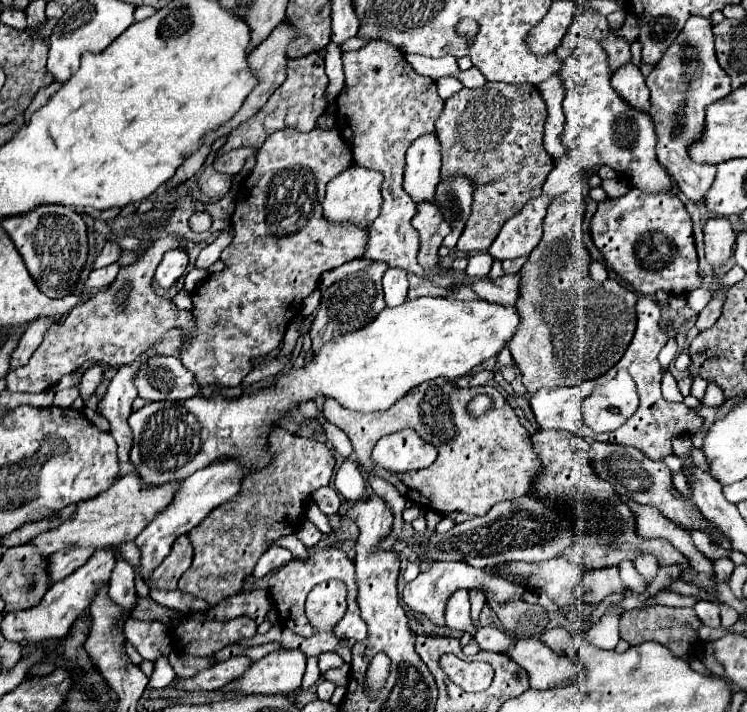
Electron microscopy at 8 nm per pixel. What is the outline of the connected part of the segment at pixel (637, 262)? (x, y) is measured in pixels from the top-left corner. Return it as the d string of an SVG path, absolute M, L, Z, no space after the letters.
M633 187L623 197L601 201L591 219L591 235L605 263L639 293L653 295L657 289L665 289L687 295L699 287L691 217L673 193L645 193Z

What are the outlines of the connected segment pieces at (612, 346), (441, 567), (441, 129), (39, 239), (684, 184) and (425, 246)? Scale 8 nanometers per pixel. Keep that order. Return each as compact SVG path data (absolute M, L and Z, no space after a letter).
M565 195L553 199L543 221L543 239L521 269L523 283L517 303L521 323L509 341L509 349L521 369L523 385L529 395L543 387L579 385L581 381L607 373L623 357L635 335L635 303L639 295L633 293L631 323L631 291L617 285L615 279L605 279L605 283L593 281L589 277L591 259L587 248L583 243L578 249L573 247L573 229L583 217L583 199L569 199Z
M431 563L429 571L419 573L419 577L411 583L407 583L405 591L403 591L403 601L409 605L409 609L427 615L427 619L433 625L443 627L445 625L445 603L451 597L451 593L455 593L457 589L479 589L487 595L487 599L505 603L509 599L519 599L521 591L525 591L525 587L515 587L513 583L503 583L503 579L491 579L491 575L485 573L485 569L475 569L475 567L467 567L467 563Z
M489 81L479 89L461 89L459 93L455 93L445 101L443 111L435 121L435 135L441 143L441 157L443 157L441 175L451 177L453 173L461 173L477 183L471 219L467 221L467 227L457 241L459 251L463 253L487 251L505 221L517 215L529 199L541 195L541 187L549 171L555 167L553 157L543 147L545 119L547 119L545 101L539 95L537 87L527 83L507 85Z
M37 207L37 211L29 211L29 215L1 221L1 227L15 243L27 271L31 273L41 293L51 299L63 299L75 291L75 285L87 261L89 239L87 225L73 207Z
M691 17L687 21L685 29L679 33L679 39L675 39L675 43L667 49L667 55L661 59L659 67L653 67L649 73L647 87L651 91L649 115L657 133L657 159L675 177L679 189L689 199L703 199L715 177L715 165L691 163L687 149L703 131L705 107L731 93L731 79L727 79L727 73L715 59L709 19Z
M421 203L417 207L417 213L413 217L413 227L419 233L421 239L421 249L419 249L419 263L423 269L433 269L439 265L439 247L449 235L451 227L447 227L447 221L443 215L439 215L439 209L435 203Z

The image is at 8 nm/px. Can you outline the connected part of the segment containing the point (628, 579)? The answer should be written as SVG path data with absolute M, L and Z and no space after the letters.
M625 560L620 563L620 577L626 587L631 589L632 593L642 593L647 588L647 585L642 580L641 575L637 573L634 564L629 561Z

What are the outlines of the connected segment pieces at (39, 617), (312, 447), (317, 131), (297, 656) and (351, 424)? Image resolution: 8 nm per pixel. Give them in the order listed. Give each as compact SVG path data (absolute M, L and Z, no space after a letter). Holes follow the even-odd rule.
M109 547L99 549L93 553L93 557L79 567L71 577L55 583L49 587L49 593L43 597L43 603L39 603L33 609L27 611L15 611L11 615L5 615L1 621L1 633L7 641L31 641L31 643L39 643L45 639L61 639L69 633L73 621L85 613L91 605L91 595L109 581L109 575L113 571L115 565L115 557L113 551Z
M279 427L271 433L271 451L275 453L275 463L259 473L249 473L235 499L219 505L191 531L189 539L195 557L179 579L179 591L205 599L209 605L217 605L221 599L241 593L243 581L253 573L259 557L277 539L297 531L305 517L305 507L311 501L311 493L329 485L335 457L327 443L297 437Z
M285 127L281 131L275 131L259 149L257 163L251 171L251 175L243 181L243 197L245 201L237 201L235 213L231 217L233 227L233 241L229 247L221 253L221 259L225 263L225 269L219 273L209 275L201 287L195 289L191 295L193 299L193 317L197 323L197 331L191 337L185 337L181 329L171 329L165 333L161 341L151 345L139 359L135 359L131 365L119 367L115 377L111 379L105 397L99 403L99 413L111 423L111 435L115 437L119 449L119 463L121 463L121 477L133 471L133 463L129 461L131 451L131 429L127 425L127 417L131 415L131 403L137 397L137 387L133 385L133 379L141 367L151 357L157 355L171 355L177 357L197 379L199 385L221 385L221 387L235 387L243 381L243 377L251 371L247 369L247 361L261 359L275 351L285 335L292 319L301 313L303 299L317 289L321 273L335 269L347 261L359 259L363 253L363 239L367 237L367 231L355 231L355 227L347 227L347 223L341 225L329 225L323 219L323 199L325 199L325 185L351 167L353 157L351 149L341 137L337 129L323 129L315 127L307 133L301 133L293 127Z
M283 649L253 663L239 679L227 683L223 693L289 693L301 687L305 655L299 649Z
M433 379L409 391L399 403L395 403L387 411L379 413L357 413L339 407L333 399L325 399L325 419L347 433L353 451L365 471L373 471L375 475L387 479L397 491L423 509L433 509L443 515L463 511L469 515L485 515L495 503L517 499L529 493L527 485L509 485L511 481L531 485L539 471L539 461L535 459L535 451L531 451L531 441L527 429L519 423L515 411L503 399L503 395L495 387L475 387L461 389L453 381ZM477 395L489 395L493 405L489 413L481 417L473 417L467 411L467 405ZM401 429L415 429L419 437L427 443L433 443L439 449L437 461L431 465L431 471L407 471L407 473L391 473L383 467L377 467L371 459L371 451L377 443L377 437L385 437L389 433Z

